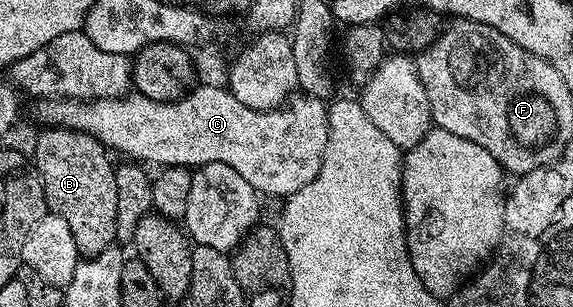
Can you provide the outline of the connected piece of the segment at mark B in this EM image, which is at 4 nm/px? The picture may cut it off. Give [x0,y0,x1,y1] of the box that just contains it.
[33,127,116,258]

